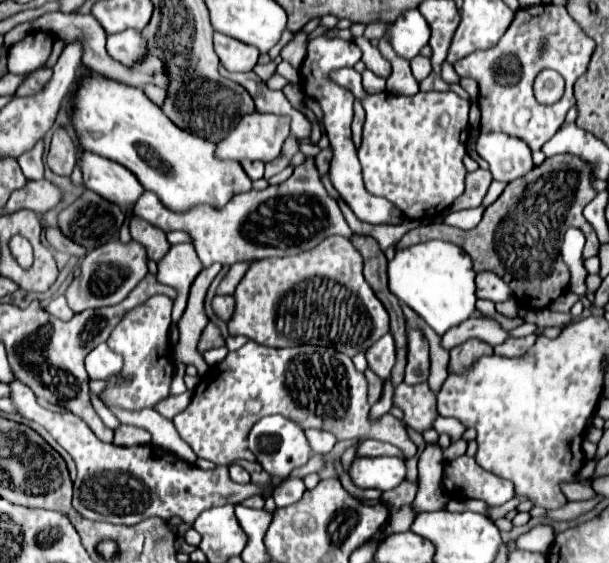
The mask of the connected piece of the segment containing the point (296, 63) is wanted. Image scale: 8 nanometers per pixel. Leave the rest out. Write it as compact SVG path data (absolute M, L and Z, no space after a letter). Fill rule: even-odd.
M304 30L296 32L294 38L282 48L282 52L280 52L282 60L288 60L298 70L302 60L304 60L304 56L306 56L306 44L308 44L308 34Z

